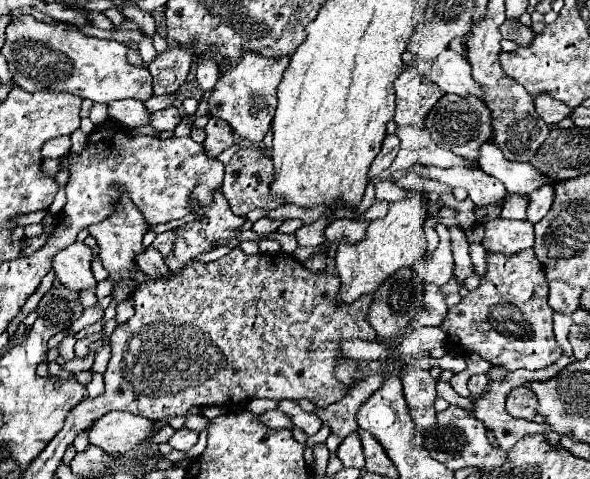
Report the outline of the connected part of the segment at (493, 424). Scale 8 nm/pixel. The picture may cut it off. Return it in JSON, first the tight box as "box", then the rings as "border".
{"box":[470,356,574,450],"border":[[[562,356],[558,362],[554,362],[554,364],[552,364],[550,368],[546,368],[546,370],[538,370],[538,372],[530,372],[530,370],[514,370],[514,372],[508,372],[504,380],[500,380],[500,382],[490,382],[490,384],[486,386],[484,396],[480,396],[480,398],[472,398],[474,408],[472,408],[472,412],[470,412],[470,414],[472,414],[474,418],[478,418],[480,422],[484,422],[484,426],[494,434],[496,444],[498,444],[498,447],[502,450],[510,450],[510,448],[514,446],[514,442],[518,442],[518,440],[520,440],[520,438],[524,438],[526,434],[551,431],[547,424],[535,423],[522,418],[515,418],[508,414],[505,407],[506,396],[510,394],[510,390],[512,390],[512,388],[522,386],[522,382],[526,382],[526,378],[542,382],[542,380],[552,378],[554,374],[558,374],[558,370],[562,370],[564,366],[568,366],[572,360],[574,360],[574,358],[566,358],[566,356]]]}

